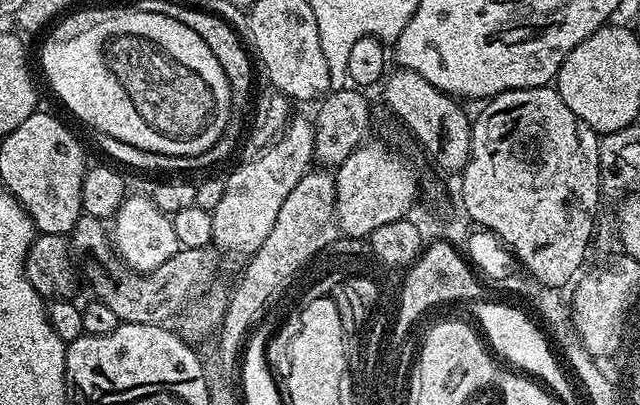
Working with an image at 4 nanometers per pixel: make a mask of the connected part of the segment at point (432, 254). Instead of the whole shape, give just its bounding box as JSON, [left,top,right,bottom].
[394,239,483,322]

